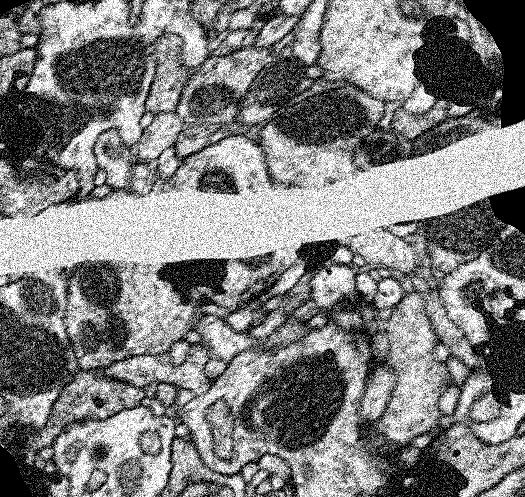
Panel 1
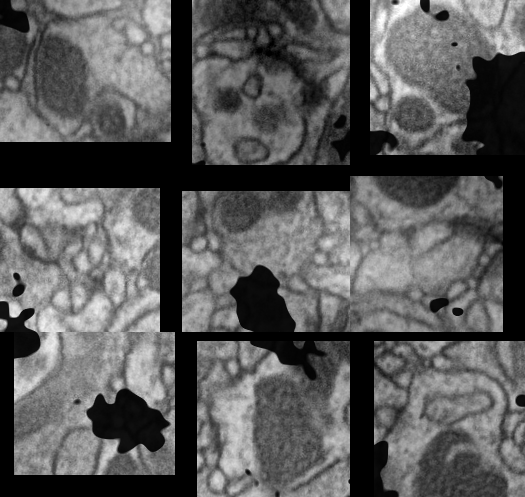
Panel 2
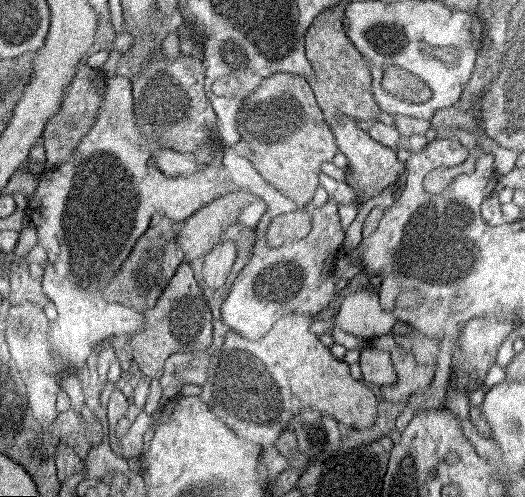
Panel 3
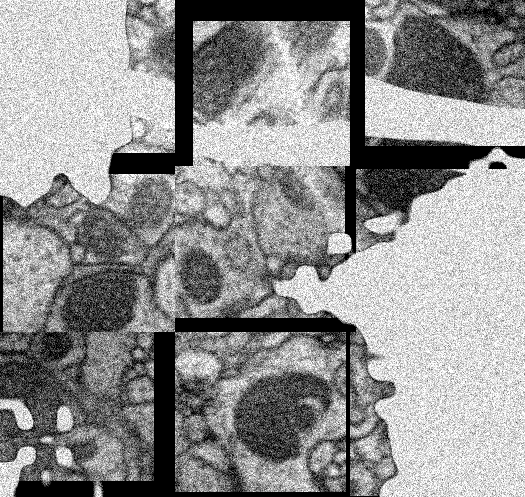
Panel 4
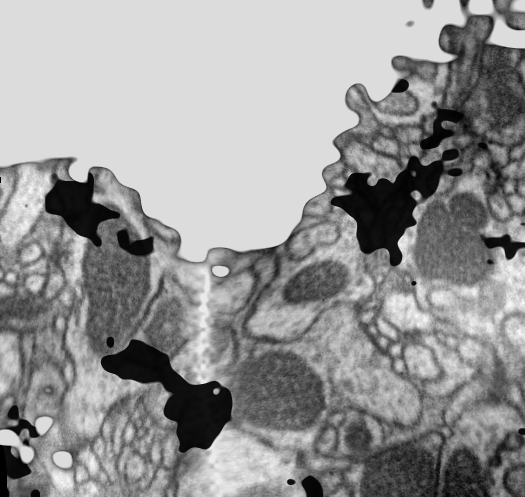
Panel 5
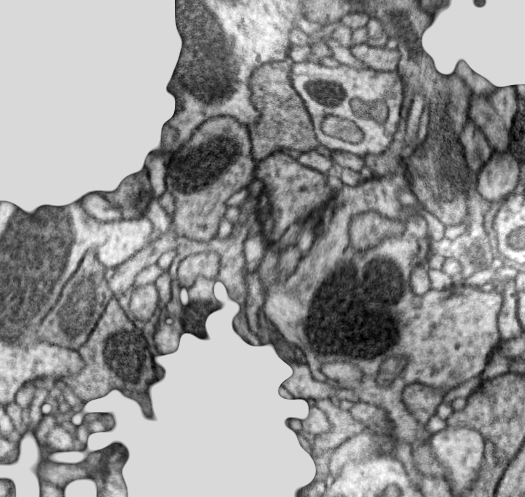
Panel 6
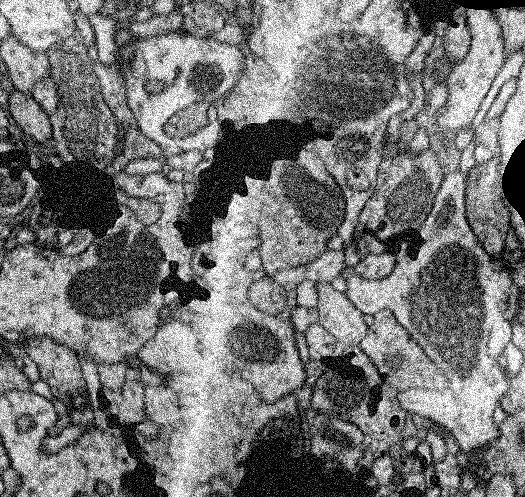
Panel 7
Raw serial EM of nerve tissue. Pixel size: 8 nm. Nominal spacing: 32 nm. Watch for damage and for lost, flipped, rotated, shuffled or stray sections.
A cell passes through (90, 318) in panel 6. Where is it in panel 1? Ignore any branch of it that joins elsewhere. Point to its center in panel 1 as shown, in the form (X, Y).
(169, 82)

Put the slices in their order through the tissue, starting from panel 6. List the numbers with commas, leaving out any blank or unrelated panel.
6, 5, 3, 7, 4, 2, 1

